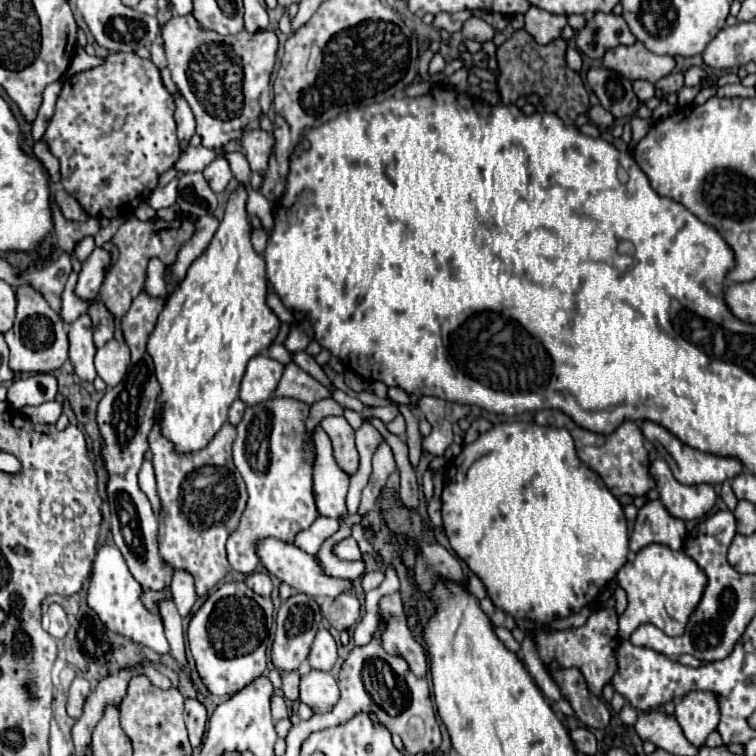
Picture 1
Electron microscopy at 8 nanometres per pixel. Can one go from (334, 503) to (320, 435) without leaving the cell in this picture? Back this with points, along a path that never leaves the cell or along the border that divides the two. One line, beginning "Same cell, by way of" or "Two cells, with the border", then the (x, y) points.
Same cell, by way of (327, 469)

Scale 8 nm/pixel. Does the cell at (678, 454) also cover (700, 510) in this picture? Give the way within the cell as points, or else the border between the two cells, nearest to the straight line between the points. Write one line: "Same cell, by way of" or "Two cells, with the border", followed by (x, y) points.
Two cells, with the border (661, 456), (670, 466), (677, 481), (687, 485), (711, 484), (717, 487)

